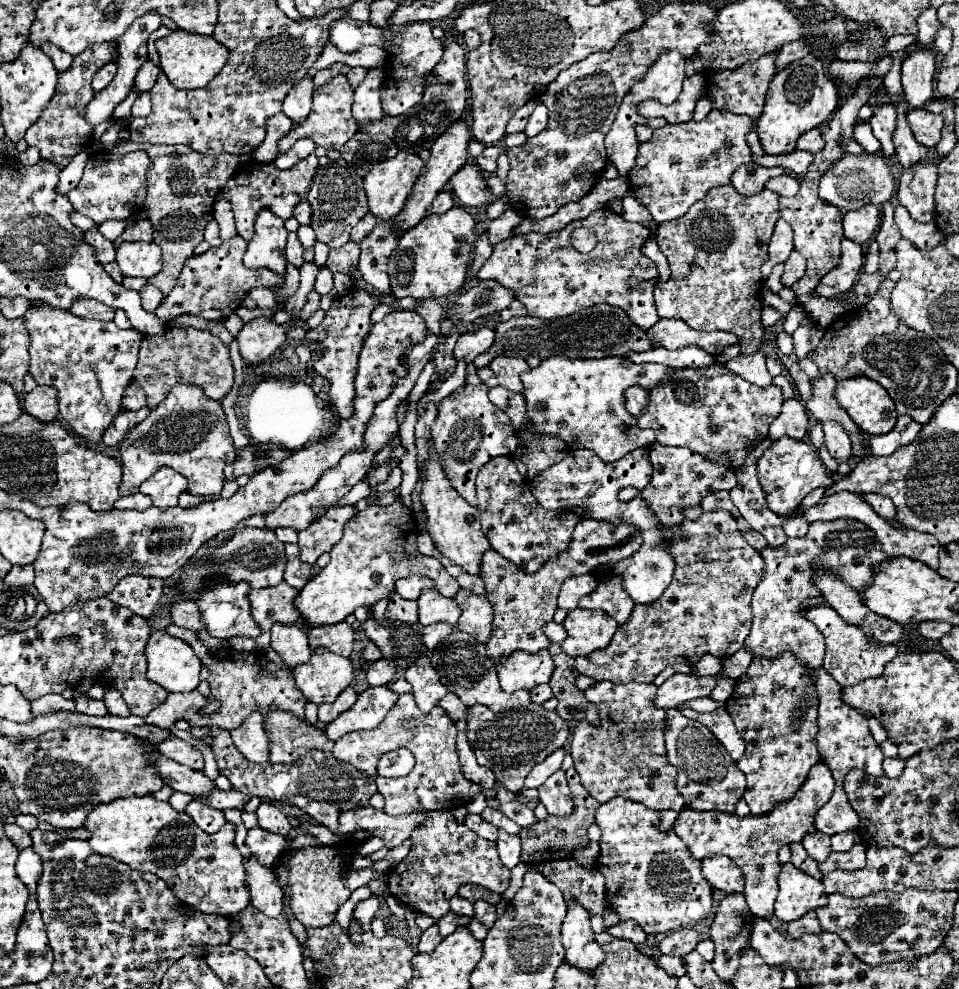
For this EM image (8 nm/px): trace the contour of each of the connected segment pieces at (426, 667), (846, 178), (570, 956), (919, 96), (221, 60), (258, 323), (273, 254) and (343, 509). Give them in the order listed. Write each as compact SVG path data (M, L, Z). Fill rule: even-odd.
M420 657L414 665L410 665L404 677L410 681L412 695L422 713L428 713L432 707L436 707L438 701L448 693L448 689L440 683L438 673L432 669L428 657Z
M844 153L842 159L838 159L834 163L834 167L820 179L818 193L820 193L820 199L836 205L842 213L860 209L866 203L880 205L896 195L894 177L892 177L892 161L888 157L884 157L882 153L874 153L874 155Z
M578 901L568 903L568 913L562 923L562 943L566 961L584 971L594 971L604 961L604 951L594 941L590 913Z
M918 49L908 55L902 63L902 87L906 93L906 101L912 109L924 107L930 99L934 99L934 79L936 59L930 49Z
M172 31L168 37L158 39L156 51L160 57L162 71L168 75L170 83L176 85L176 89L198 89L208 85L210 79L224 67L228 59L228 49L220 45L214 37L184 31Z
M262 317L262 319L244 323L236 341L238 341L240 355L244 361L260 363L260 361L266 361L276 349L284 345L286 329Z
M262 209L254 221L254 237L248 241L244 265L248 265L248 269L268 267L284 275L286 263L282 251L286 237L288 231L284 229L284 219L276 217L270 209Z
M336 505L330 507L324 517L310 523L308 529L298 531L300 559L308 565L314 565L322 553L328 553L340 541L340 537L344 535L344 525L354 515L354 505Z

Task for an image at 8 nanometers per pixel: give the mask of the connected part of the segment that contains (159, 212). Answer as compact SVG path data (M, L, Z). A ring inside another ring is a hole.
M112 121L110 127L102 133L100 143L110 153L130 153L130 151L146 151L150 155L148 177L148 195L144 201L144 209L154 225L154 243L162 247L162 271L150 279L164 295L172 291L180 269L188 257L192 257L194 247L204 239L204 227L212 217L214 201L220 189L226 185L228 177L236 171L238 155L204 155L188 149L188 145L136 145L128 137L128 129L120 121Z

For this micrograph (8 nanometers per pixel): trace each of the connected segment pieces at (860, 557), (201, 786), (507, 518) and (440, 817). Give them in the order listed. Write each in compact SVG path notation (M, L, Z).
M836 519L836 521L816 521L810 525L808 535L804 539L786 539L784 545L780 547L770 547L766 545L762 551L762 557L766 561L766 571L762 581L758 583L758 587L754 589L752 595L752 613L754 613L754 621L752 621L752 629L750 635L744 641L744 649L748 653L752 653L754 657L780 657L780 653L794 653L796 661L804 663L810 669L822 667L822 659L826 653L826 645L824 645L824 637L820 635L820 631L812 625L812 621L808 621L804 617L804 609L810 609L816 603L826 605L824 595L816 589L814 585L814 575L816 575L816 563L822 565L824 571L838 575L846 585L850 585L858 595L864 593L864 589L868 589L868 585L872 585L876 571L880 569L880 565L884 561L888 561L888 555L882 551L880 541L876 539L876 535L872 533L870 527L866 527L864 523L856 521L856 519Z
M158 759L156 761L158 765L158 773L162 775L164 783L168 783L174 791L182 791L182 793L188 793L192 797L210 797L216 783L212 779L208 779L202 771L192 771L188 767L182 767L182 765L176 765L172 759Z
M502 455L488 461L476 477L476 491L482 531L486 533L490 545L502 557L522 567L526 573L536 573L544 561L558 557L564 549L570 547L572 529L580 517L572 511L560 513L540 507L528 489L528 481L520 477L512 457Z
M440 809L428 813L428 819L412 832L413 846L404 861L392 869L392 885L398 885L396 895L406 907L440 919L450 911L450 897L464 883L474 883L502 895L510 883L510 871L498 859L496 843L486 841L458 823L452 811Z

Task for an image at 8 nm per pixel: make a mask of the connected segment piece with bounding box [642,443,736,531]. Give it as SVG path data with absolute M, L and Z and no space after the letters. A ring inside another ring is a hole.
M654 443L650 447L650 463L654 467L654 475L648 487L642 491L642 497L648 501L648 505L660 519L660 523L672 531L680 531L682 521L686 519L694 521L704 513L700 503L708 493L714 493L720 489L730 491L732 487L736 487L736 475L732 469L726 469L724 465L718 465L718 463L710 463L702 455L690 449L666 447L666 445Z

